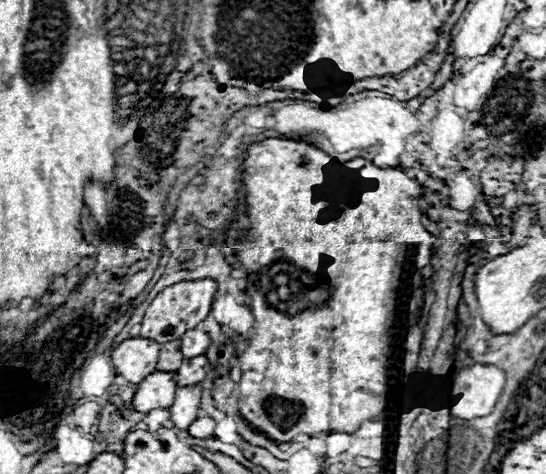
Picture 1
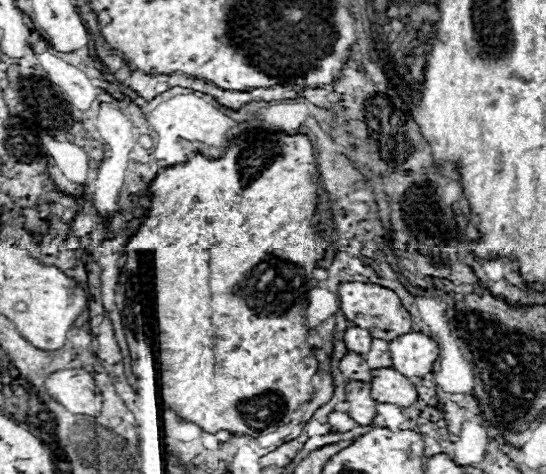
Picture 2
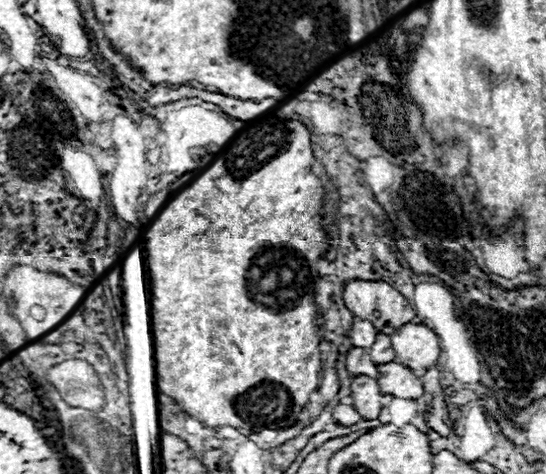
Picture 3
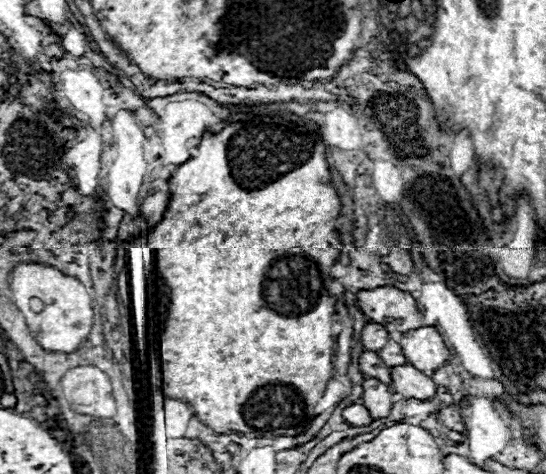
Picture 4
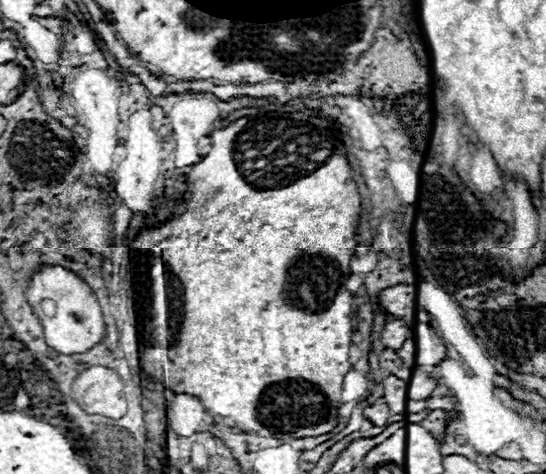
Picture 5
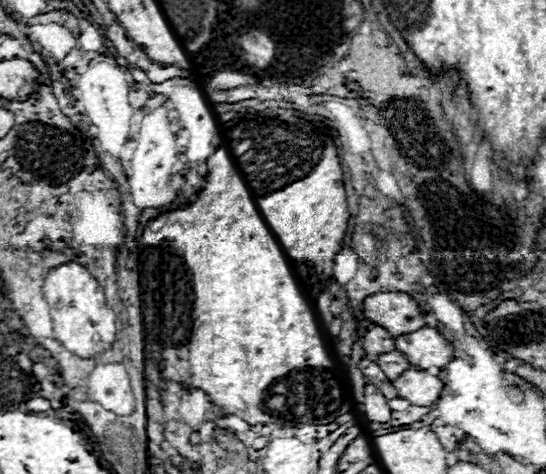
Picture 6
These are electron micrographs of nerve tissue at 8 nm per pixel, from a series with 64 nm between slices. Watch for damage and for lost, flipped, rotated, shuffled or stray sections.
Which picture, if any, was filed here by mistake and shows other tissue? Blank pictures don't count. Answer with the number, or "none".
none

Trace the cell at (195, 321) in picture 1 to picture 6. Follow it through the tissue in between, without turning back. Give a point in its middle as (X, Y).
(400, 317)

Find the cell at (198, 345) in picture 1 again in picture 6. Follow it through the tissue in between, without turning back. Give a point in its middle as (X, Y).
(375, 342)

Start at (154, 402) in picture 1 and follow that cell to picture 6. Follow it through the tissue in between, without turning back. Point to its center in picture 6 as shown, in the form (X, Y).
(421, 389)

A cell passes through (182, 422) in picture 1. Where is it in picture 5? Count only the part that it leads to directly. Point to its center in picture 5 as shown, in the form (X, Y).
(395, 394)

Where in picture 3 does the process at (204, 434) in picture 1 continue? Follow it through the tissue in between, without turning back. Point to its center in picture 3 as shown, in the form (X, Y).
(345, 415)

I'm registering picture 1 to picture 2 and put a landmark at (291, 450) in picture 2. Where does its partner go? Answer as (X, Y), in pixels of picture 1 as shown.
(247, 453)

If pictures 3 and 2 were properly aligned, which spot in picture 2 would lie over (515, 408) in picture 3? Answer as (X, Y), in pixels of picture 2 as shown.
(517, 411)

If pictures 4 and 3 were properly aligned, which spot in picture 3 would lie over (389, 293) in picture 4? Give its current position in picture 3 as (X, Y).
(385, 288)

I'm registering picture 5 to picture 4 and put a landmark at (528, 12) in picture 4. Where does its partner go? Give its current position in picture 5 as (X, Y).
(516, 12)

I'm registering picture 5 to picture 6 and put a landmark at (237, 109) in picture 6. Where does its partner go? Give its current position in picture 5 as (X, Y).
(261, 102)

